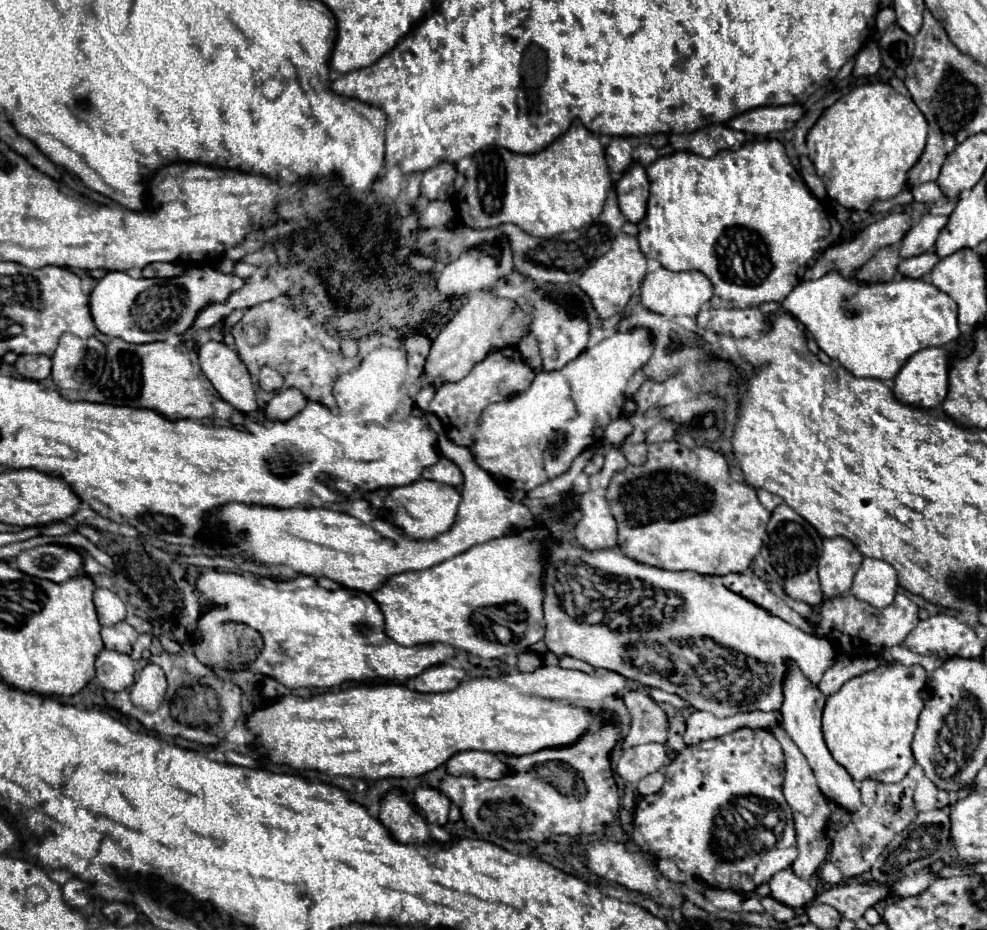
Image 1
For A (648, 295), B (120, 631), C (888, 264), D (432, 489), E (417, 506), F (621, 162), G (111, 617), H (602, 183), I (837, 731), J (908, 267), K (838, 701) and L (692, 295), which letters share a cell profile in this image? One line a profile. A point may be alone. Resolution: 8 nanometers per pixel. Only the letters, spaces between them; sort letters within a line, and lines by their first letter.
A L
B
C
D E
F
G
H
I K
J

